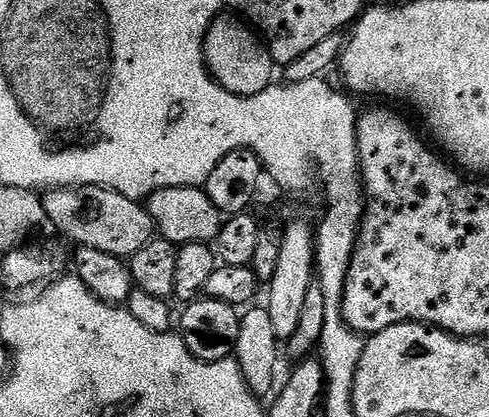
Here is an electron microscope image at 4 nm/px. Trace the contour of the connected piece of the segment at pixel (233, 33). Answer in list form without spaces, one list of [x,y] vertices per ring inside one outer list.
[[[218,16],[206,33],[202,44],[206,67],[214,76],[214,81],[220,83],[220,87],[224,87],[224,91],[232,91],[232,95],[241,97],[260,95],[260,91],[269,89],[276,81],[276,77],[274,77],[276,66],[272,55],[266,50],[262,38],[249,24],[243,23],[233,16],[231,16],[232,18],[226,16]]]

